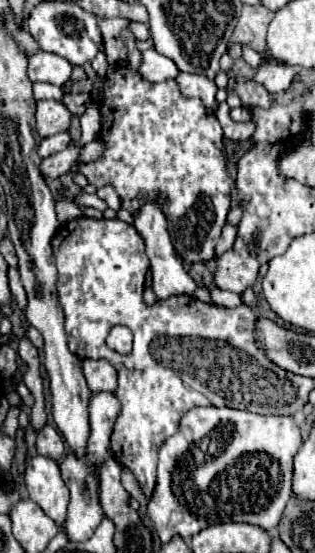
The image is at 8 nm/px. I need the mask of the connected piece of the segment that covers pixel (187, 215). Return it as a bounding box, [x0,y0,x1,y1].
[79,29,233,263]

